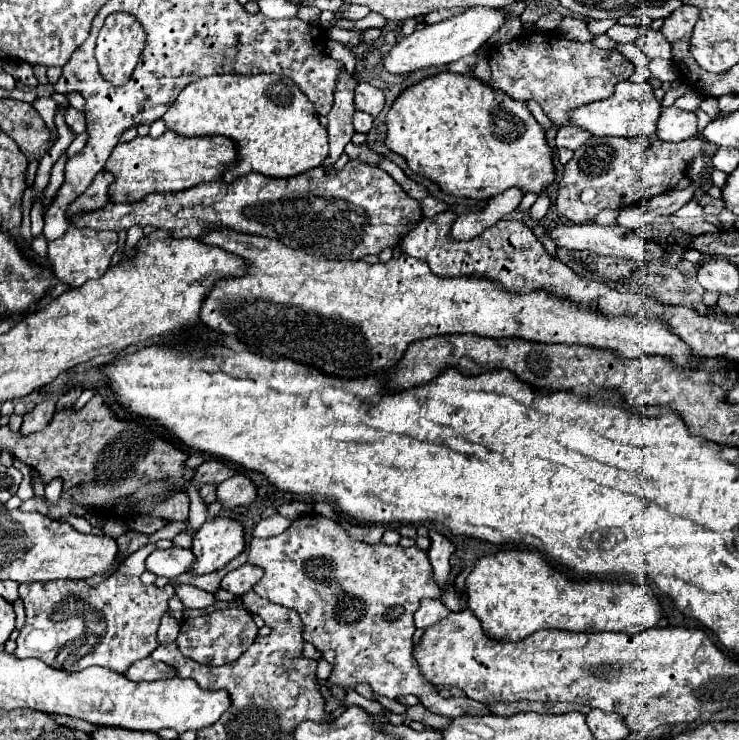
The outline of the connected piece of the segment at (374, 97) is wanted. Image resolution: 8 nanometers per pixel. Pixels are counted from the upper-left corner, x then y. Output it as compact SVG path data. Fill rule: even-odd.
M360 82L354 98L356 110L366 110L370 116L376 116L384 108L384 92L368 82Z

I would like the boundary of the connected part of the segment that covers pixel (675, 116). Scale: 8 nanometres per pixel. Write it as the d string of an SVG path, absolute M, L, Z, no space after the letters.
M676 106L662 108L656 134L666 142L682 142L686 138L692 138L696 136L696 114L684 112Z

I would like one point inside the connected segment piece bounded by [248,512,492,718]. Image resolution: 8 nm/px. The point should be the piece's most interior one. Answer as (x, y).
(357, 601)

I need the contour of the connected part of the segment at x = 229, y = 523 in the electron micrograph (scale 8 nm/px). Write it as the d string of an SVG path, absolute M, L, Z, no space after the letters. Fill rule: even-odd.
M228 516L208 520L200 530L194 532L192 552L196 562L194 574L206 574L224 568L230 560L240 556L244 550L244 526Z

